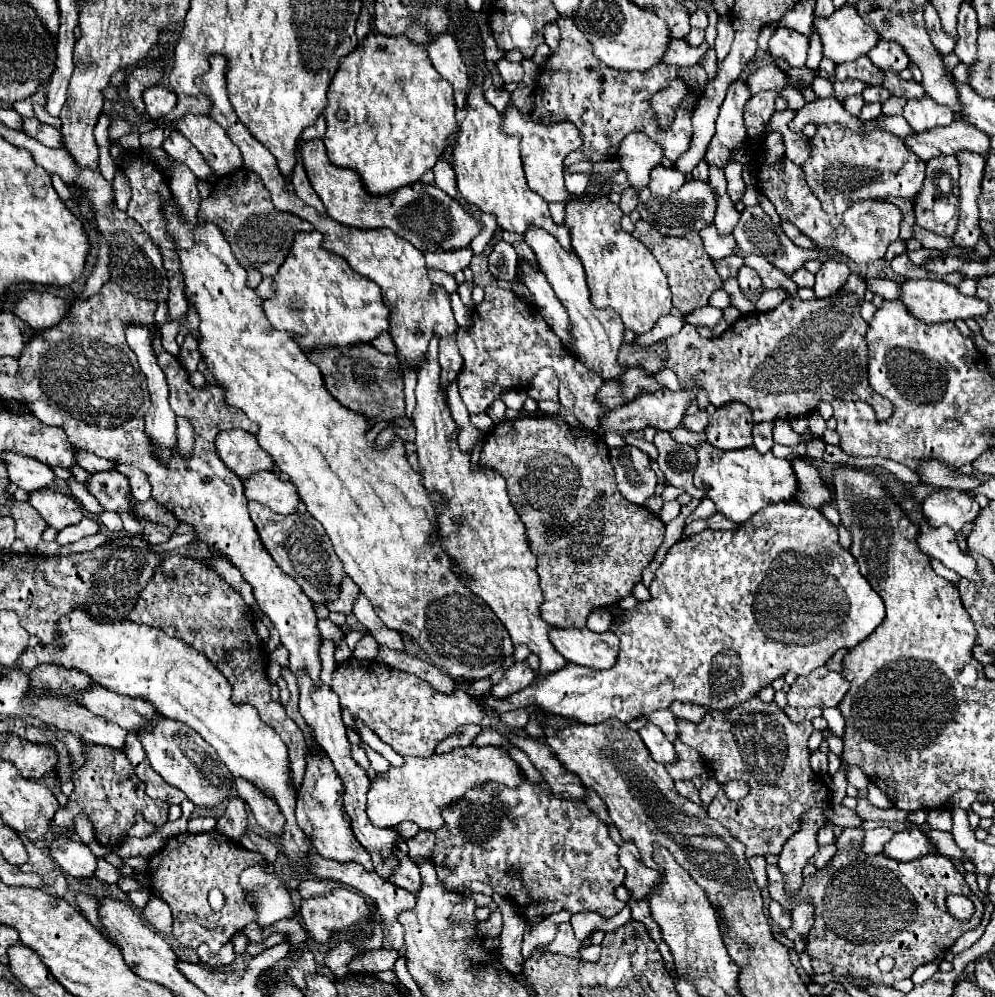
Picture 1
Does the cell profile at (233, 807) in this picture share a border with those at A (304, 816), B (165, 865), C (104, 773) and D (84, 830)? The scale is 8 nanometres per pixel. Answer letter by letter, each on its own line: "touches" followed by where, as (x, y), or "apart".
A: apart
B: touches (226, 835)
C: apart
D: apart

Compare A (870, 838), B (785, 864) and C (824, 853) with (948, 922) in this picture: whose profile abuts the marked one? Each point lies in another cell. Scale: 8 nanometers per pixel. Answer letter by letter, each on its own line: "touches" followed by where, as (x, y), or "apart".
A: touches (862, 849)
B: touches (800, 888)
C: touches (831, 858)

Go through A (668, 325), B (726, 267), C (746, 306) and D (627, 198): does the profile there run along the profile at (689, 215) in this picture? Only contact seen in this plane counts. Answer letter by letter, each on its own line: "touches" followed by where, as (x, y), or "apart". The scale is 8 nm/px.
A: apart
B: apart
C: touches (664, 233)
D: touches (638, 200)

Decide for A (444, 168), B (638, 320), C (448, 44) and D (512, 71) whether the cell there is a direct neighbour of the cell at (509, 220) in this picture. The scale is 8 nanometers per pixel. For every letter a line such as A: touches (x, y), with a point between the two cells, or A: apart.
A: touches (455, 177)
B: touches (570, 236)
C: touches (467, 93)
D: apart

